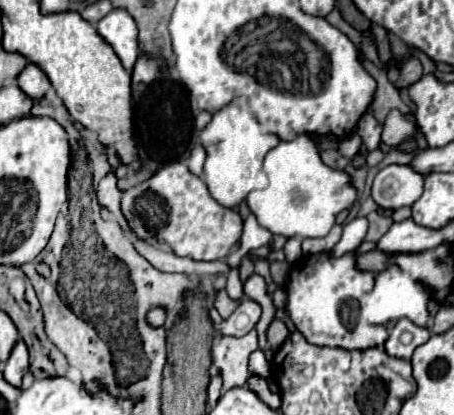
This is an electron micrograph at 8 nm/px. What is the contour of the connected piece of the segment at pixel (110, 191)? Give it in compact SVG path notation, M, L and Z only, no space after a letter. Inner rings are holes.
M108 173L102 181L100 181L100 185L98 185L98 189L96 189L96 197L98 197L98 205L102 205L104 209L108 209L108 211L114 211L114 209L118 209L120 207L120 191L118 191L118 187L116 187L116 175L114 173Z

